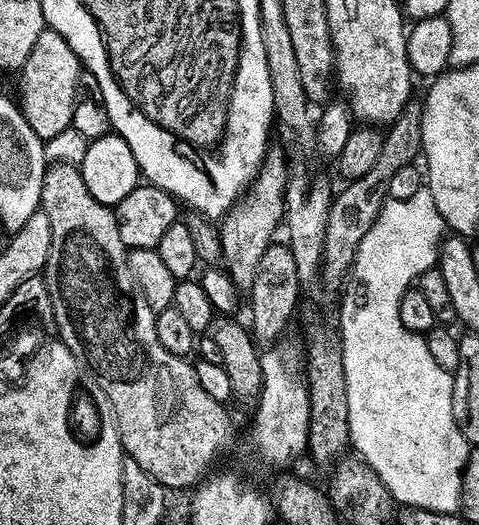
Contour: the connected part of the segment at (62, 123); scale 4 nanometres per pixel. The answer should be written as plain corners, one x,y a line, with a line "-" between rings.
50,29
43,31
37,40
37,49
33,49
33,53
29,53
29,61
25,61
23,66
21,72
23,80
19,83
20,96
18,95
25,121
29,125
29,129
33,129
33,133
37,133
39,139
46,141
53,137
61,137
61,133
71,130
75,105
81,95
79,92
79,71
81,75
79,58
77,53
73,53
69,41
65,41
65,37
61,37
61,33
56,31

